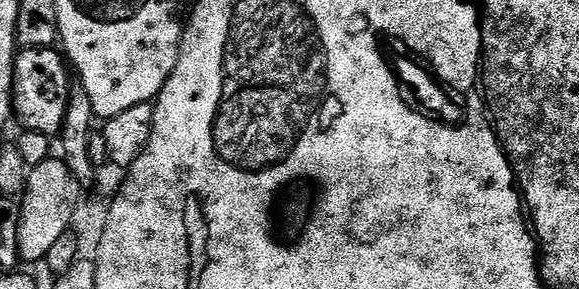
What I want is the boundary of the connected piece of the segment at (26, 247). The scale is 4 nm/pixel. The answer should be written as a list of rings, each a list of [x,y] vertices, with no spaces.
[[[48,159],[34,166],[27,180],[27,189],[24,191],[19,207],[19,256],[24,262],[42,262],[49,255],[53,243],[61,239],[71,229],[71,220],[77,211],[81,196],[81,183],[69,171],[69,167],[62,159]]]

